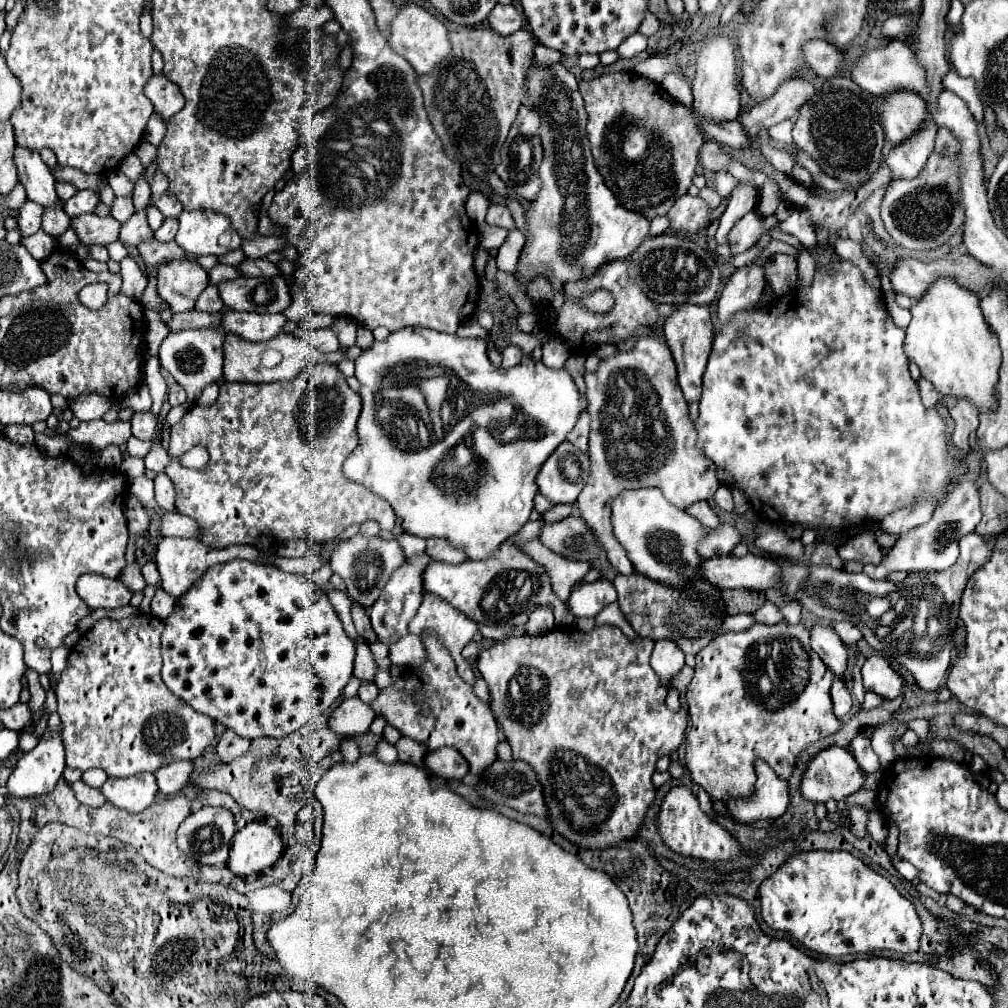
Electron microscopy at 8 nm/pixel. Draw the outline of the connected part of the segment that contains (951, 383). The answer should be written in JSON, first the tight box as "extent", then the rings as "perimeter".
{"extent":[904,277,1000,409],"perimeter":[[[940,277],[936,279],[930,289],[918,299],[918,303],[910,309],[912,321],[906,329],[904,339],[904,351],[910,361],[914,361],[926,381],[934,385],[934,389],[940,395],[956,395],[970,399],[978,409],[994,409],[996,397],[994,387],[998,381],[998,369],[1000,369],[1000,347],[996,337],[990,335],[988,325],[984,321],[984,315],[980,311],[980,299],[970,289],[958,285],[954,279]]]}

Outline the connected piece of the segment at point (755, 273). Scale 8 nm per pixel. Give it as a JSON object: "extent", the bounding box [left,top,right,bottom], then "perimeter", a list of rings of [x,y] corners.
{"extent":[718,265,764,323],"perimeter":[[[746,265],[732,273],[726,281],[724,291],[718,299],[718,319],[720,323],[742,309],[756,309],[758,299],[764,289],[764,269],[762,265]]]}

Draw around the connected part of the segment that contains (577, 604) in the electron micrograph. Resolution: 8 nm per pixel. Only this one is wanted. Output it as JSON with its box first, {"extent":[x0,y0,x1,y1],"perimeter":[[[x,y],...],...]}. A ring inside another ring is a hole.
{"extent":[566,579,616,617],"perimeter":[[[600,579],[596,583],[576,583],[570,589],[570,597],[566,607],[572,617],[596,617],[604,607],[616,603],[616,589],[608,579]]]}

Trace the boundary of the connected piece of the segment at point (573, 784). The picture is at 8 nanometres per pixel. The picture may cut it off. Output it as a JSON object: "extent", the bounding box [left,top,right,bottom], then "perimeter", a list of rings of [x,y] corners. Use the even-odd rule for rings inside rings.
{"extent":[478,625,688,847],"perimeter":[[[602,625],[592,629],[590,633],[578,633],[578,631],[562,631],[562,629],[554,629],[546,635],[522,635],[522,637],[514,637],[514,639],[506,639],[500,643],[494,643],[486,649],[482,649],[478,653],[478,671],[484,677],[484,681],[488,683],[488,691],[492,697],[492,711],[498,719],[498,723],[508,729],[508,743],[512,747],[512,755],[514,759],[526,761],[538,775],[542,789],[544,789],[544,799],[550,811],[550,821],[554,825],[554,829],[564,835],[568,841],[580,845],[580,847],[610,847],[616,843],[622,843],[626,839],[632,839],[648,805],[654,801],[654,787],[650,783],[650,777],[654,773],[654,765],[660,757],[668,755],[670,751],[676,751],[678,745],[684,741],[684,729],[688,725],[688,713],[684,709],[680,709],[678,713],[666,709],[664,699],[668,695],[668,691],[662,687],[662,683],[658,681],[658,677],[654,675],[648,659],[652,653],[654,643],[650,639],[638,639],[638,641],[628,641],[624,637],[624,633],[614,627],[614,625]],[[510,681],[524,681],[524,695],[514,695],[510,697]]]}

